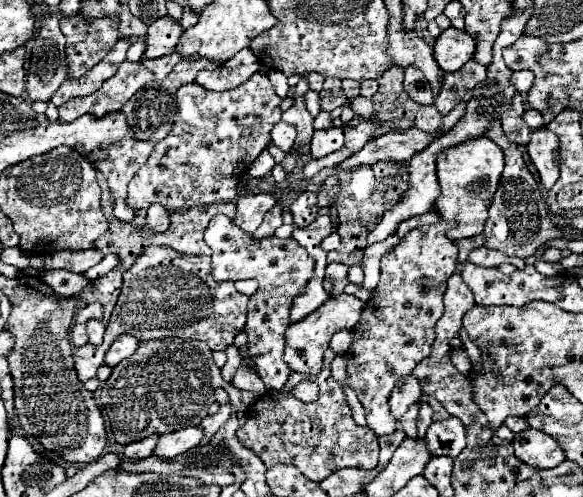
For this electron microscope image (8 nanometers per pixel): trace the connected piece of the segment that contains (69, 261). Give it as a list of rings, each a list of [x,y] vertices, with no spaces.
[[[95,248],[82,251],[55,251],[54,253],[46,254],[44,258],[46,270],[68,269],[75,273],[84,273],[101,260],[102,253],[100,251],[96,253]]]

